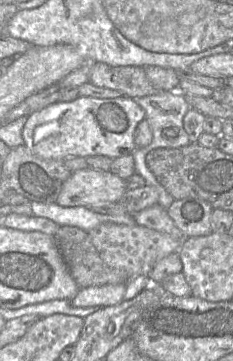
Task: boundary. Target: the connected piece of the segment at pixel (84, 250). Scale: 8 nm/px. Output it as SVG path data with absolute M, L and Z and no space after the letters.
M60 226L53 237L80 288L127 284L131 279L125 270L110 267L103 261L87 231L74 226Z

